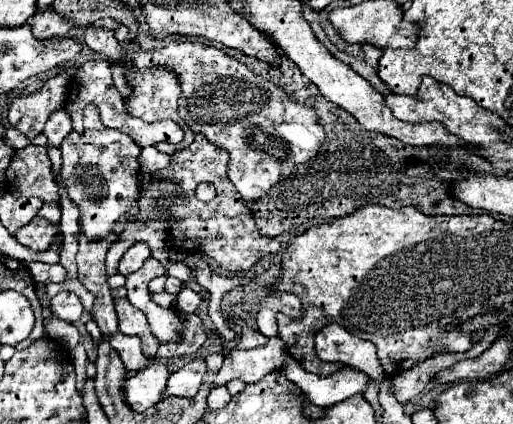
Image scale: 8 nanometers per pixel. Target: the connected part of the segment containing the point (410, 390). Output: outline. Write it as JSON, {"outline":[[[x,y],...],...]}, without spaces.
{"outline":[[[440,351],[440,353],[432,355],[430,359],[414,365],[412,369],[394,375],[394,395],[396,395],[396,399],[402,405],[408,403],[412,397],[422,393],[422,389],[432,381],[432,377],[436,377],[436,373],[440,373],[446,367],[452,367],[454,363],[458,363],[462,359],[458,355],[462,355],[462,353]]]}

